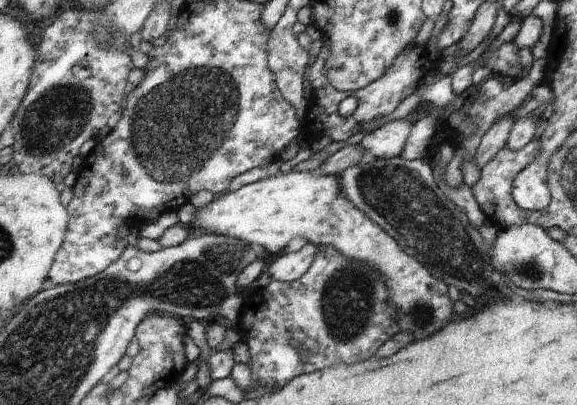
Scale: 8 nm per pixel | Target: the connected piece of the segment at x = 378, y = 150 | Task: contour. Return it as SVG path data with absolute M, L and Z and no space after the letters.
M410 120L390 121L374 132L366 134L360 144L370 159L400 158L413 132L413 126Z

